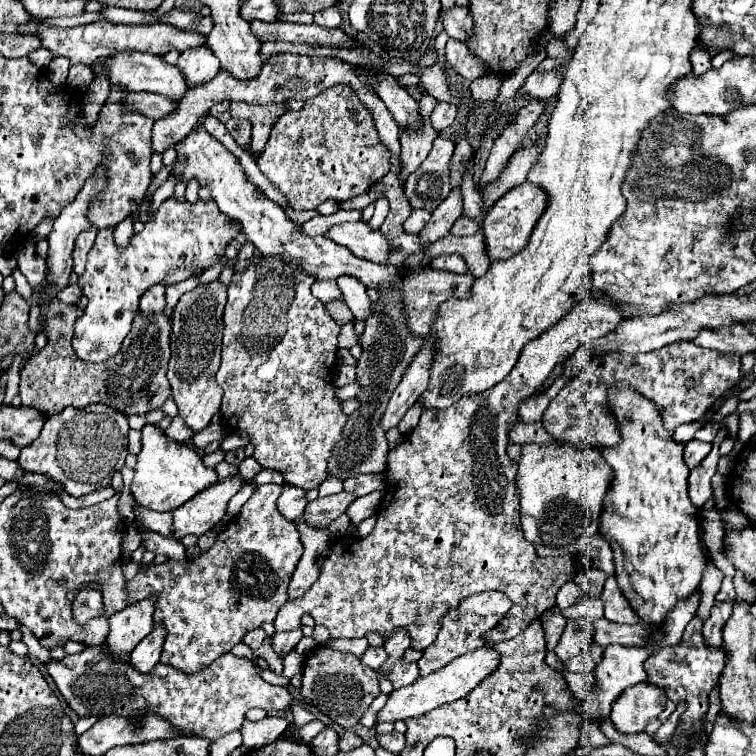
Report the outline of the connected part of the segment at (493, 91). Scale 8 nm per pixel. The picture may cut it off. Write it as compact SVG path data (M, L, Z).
M484 74L480 78L476 78L472 84L470 84L470 90L472 90L472 96L476 100L482 100L482 102L492 102L496 100L498 92L500 92L500 86L502 86L502 78L496 76L496 74Z

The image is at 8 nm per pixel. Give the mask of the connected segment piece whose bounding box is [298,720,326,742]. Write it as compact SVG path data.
M312 720L310 724L306 724L304 728L300 728L298 730L298 736L304 740L304 742L310 742L314 736L318 736L318 732L322 732L326 728L326 724L324 722L320 722L320 720Z

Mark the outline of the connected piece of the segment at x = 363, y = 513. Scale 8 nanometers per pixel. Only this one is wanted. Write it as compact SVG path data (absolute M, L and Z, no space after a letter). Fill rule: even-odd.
M384 490L370 492L370 494L366 494L366 496L356 498L356 500L350 504L350 508L346 510L348 516L350 516L350 520L352 520L352 524L360 524L364 518L374 516L376 510L380 508L382 496L384 496Z

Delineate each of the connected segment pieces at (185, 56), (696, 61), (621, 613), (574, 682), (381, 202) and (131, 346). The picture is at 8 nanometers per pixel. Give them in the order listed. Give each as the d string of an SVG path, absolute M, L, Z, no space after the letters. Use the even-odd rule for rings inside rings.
M210 46L190 48L182 52L176 66L184 72L186 84L190 84L190 88L210 82L220 70L220 62L214 56L214 52L210 52Z
M696 48L696 50L690 54L692 72L694 72L696 76L702 76L704 72L708 72L708 70L712 68L712 64L710 64L710 58L712 58L712 54L710 54L708 50L704 50L704 48Z
M616 574L606 576L600 600L604 602L604 616L610 622L620 622L620 624L638 624L640 622L640 618L630 608L630 602L626 600L626 596L622 596L620 586L616 584Z
M562 672L564 678L568 680L568 688L576 698L586 698L590 696L590 692L594 690L594 674L586 672L586 674L574 674L574 672Z
M380 198L375 202L375 210L372 218L369 220L368 225L378 230L383 224L390 210L389 202L386 198Z
M54 300L54 304L46 304L40 308L40 316L44 320L44 330L48 334L48 344L30 356L20 372L20 396L22 406L32 406L46 416L58 414L68 406L84 408L88 404L108 404L122 414L146 414L152 408L160 408L164 400L170 396L170 384L166 378L166 366L158 366L170 358L170 330L172 324L164 314L146 316L140 314L134 318L134 328L130 338L124 340L122 350L106 362L90 364L80 360L72 346L74 322L82 316L82 310L66 304L62 300ZM138 360L142 364L138 366Z

